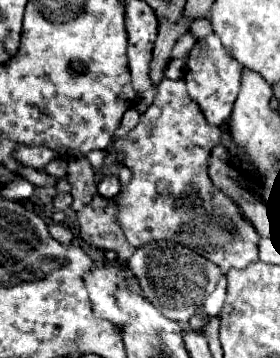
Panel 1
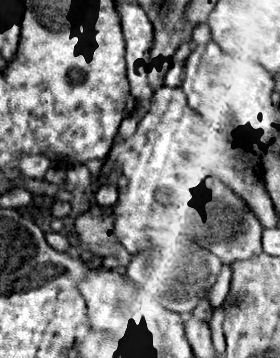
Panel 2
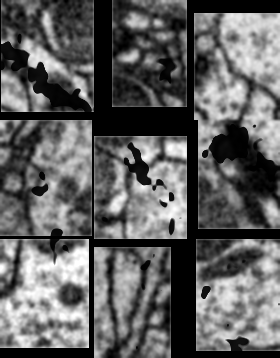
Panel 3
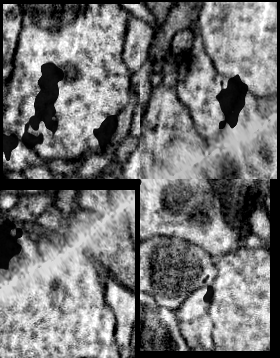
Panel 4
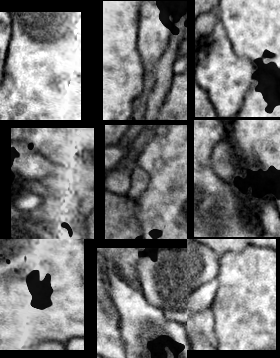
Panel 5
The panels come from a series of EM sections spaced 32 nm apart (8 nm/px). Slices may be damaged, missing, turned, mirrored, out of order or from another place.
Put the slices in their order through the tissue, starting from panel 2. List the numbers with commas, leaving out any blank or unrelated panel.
2, 1, 3, 5, 4

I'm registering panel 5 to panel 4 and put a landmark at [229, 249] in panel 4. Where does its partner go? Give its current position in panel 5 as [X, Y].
[230, 246]

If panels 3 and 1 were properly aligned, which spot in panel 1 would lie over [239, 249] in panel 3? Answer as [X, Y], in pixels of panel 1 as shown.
[43, 256]

